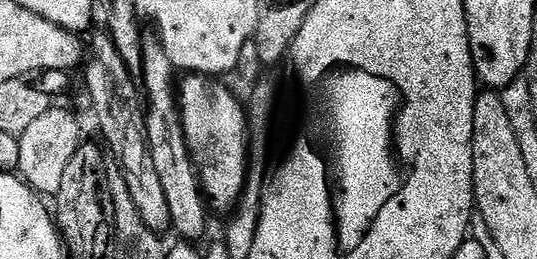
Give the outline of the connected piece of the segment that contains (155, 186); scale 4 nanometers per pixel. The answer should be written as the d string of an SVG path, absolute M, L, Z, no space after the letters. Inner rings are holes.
M105 30L98 31L90 33L91 44L89 40L85 69L87 68L87 92L91 95L91 108L95 111L99 132L103 135L102 143L110 155L111 152L115 155L114 163L123 172L125 182L129 186L129 194L133 194L137 214L141 216L145 226L149 226L149 230L156 234L170 233L172 227L169 202L165 199L161 178L157 178L157 169L153 167L153 154L149 154L145 100L141 95L140 85L125 66L121 54L117 54L117 46L111 35Z

